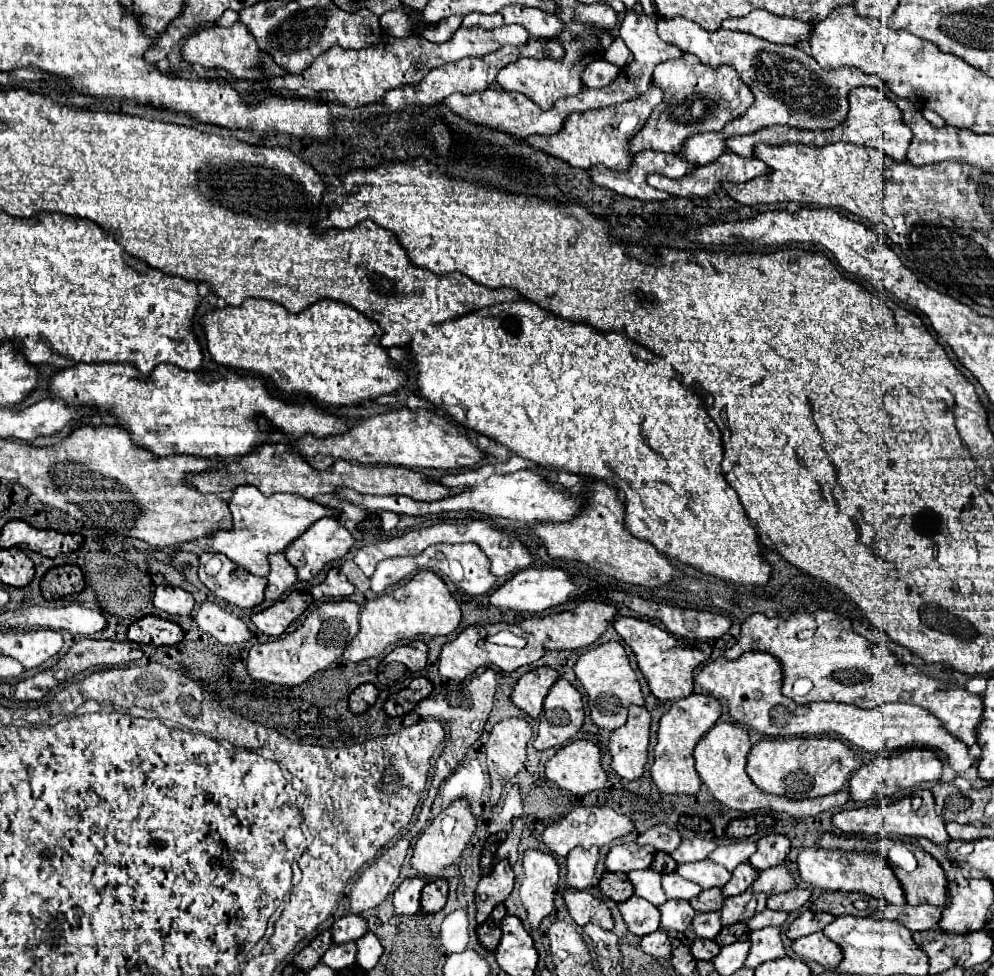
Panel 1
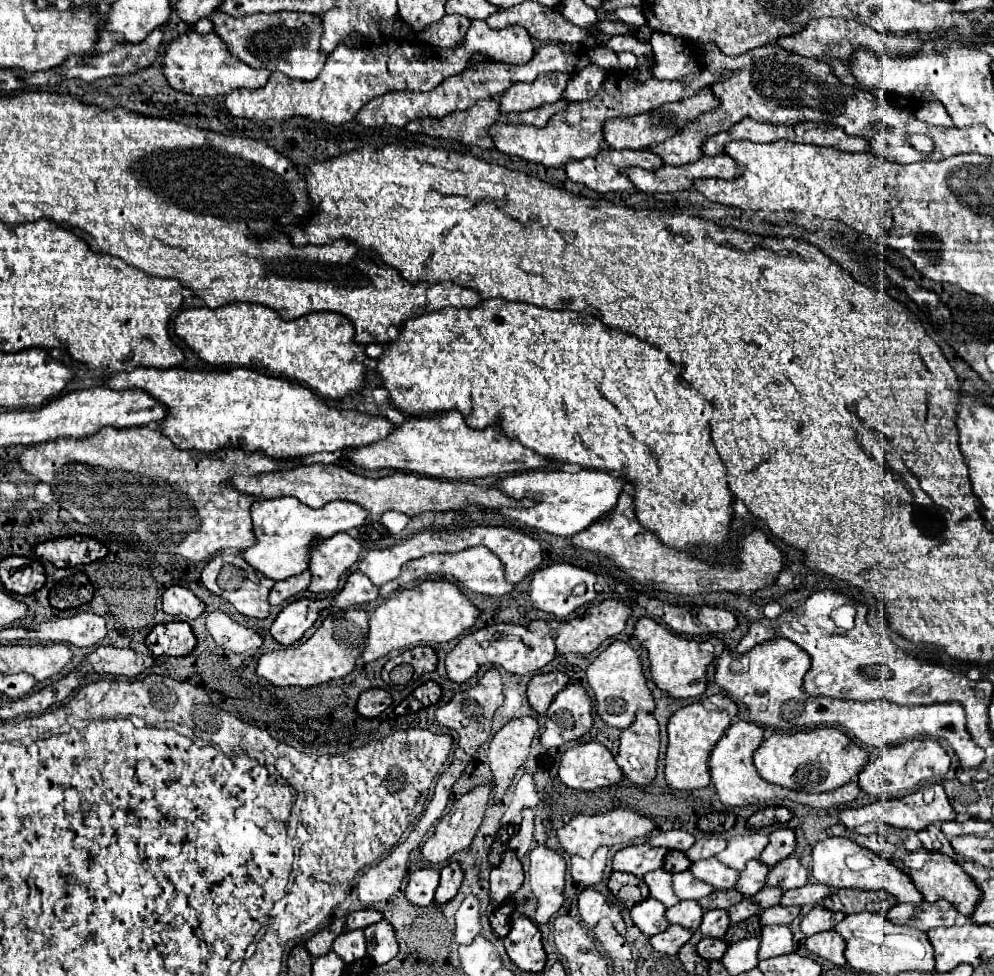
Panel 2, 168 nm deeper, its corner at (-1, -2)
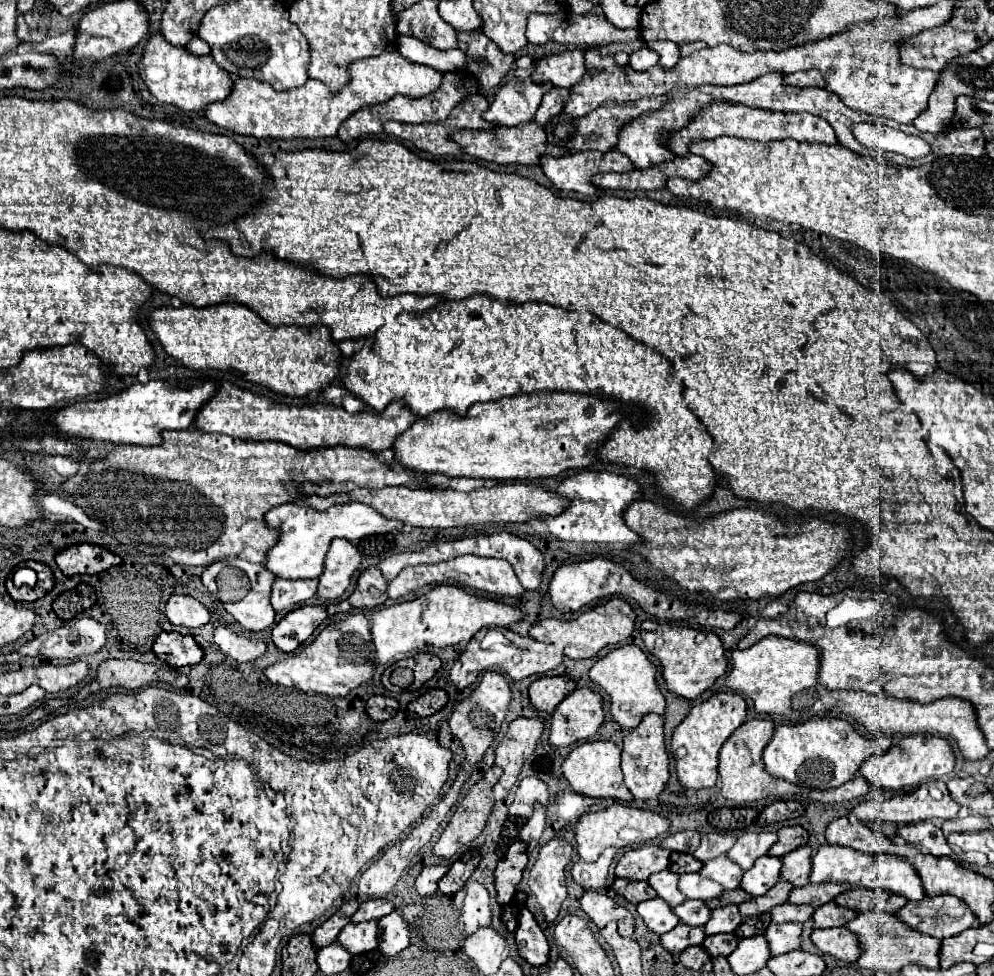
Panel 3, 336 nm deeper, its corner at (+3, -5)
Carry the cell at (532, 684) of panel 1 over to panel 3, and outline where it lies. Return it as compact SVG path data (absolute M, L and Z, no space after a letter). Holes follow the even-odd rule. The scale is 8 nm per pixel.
M561 675L561 677L541 677L541 679L535 679L529 687L529 699L531 699L531 705L537 707L539 711L547 711L547 713L553 713L555 707L577 687L577 683L567 677L567 675Z

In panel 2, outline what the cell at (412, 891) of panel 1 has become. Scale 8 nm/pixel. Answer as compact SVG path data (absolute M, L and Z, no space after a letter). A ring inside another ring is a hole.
M429 868L417 870L409 878L409 884L405 888L405 898L413 906L429 906L433 902L433 894L435 894L437 884L439 884L437 870L429 870Z

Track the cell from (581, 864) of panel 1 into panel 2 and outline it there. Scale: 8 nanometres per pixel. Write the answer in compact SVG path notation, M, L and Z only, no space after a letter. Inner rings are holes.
M601 846L595 850L595 854L585 860L579 856L571 858L571 876L575 882L581 882L585 886L595 886L601 882L603 870L605 870L605 860L607 860L607 848Z

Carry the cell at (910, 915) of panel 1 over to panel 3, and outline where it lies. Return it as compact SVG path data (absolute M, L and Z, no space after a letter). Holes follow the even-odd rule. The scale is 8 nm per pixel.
M955 895L927 897L925 901L909 901L897 911L897 917L911 929L927 933L937 939L959 935L961 931L977 925L977 917Z

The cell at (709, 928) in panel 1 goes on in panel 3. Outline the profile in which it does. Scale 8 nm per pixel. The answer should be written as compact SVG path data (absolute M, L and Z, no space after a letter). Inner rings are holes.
M725 905L711 913L711 919L705 925L707 935L715 933L733 933L741 925L741 913L737 905Z

